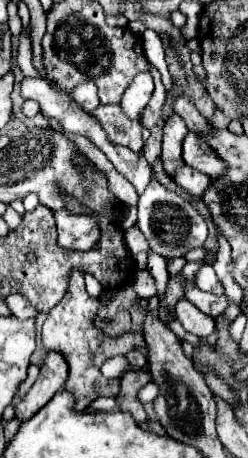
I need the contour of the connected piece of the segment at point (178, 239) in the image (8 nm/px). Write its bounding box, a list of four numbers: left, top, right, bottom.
[136,178,208,258]

